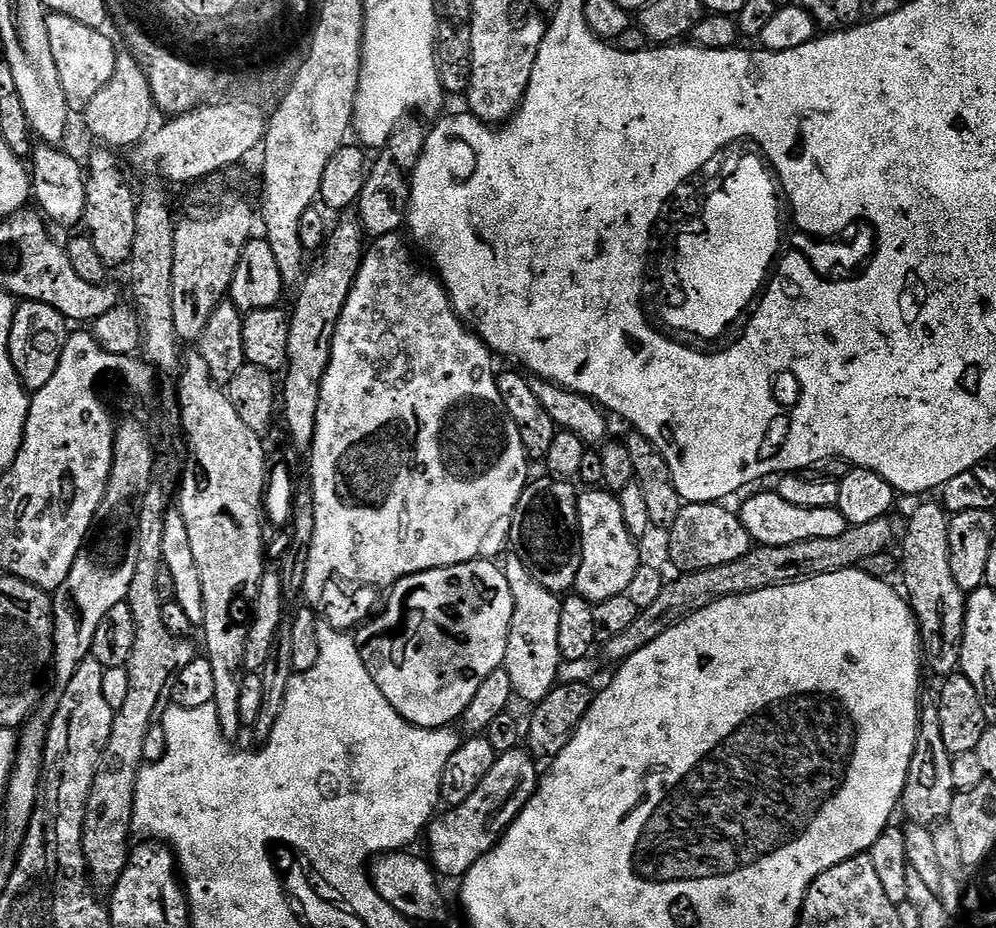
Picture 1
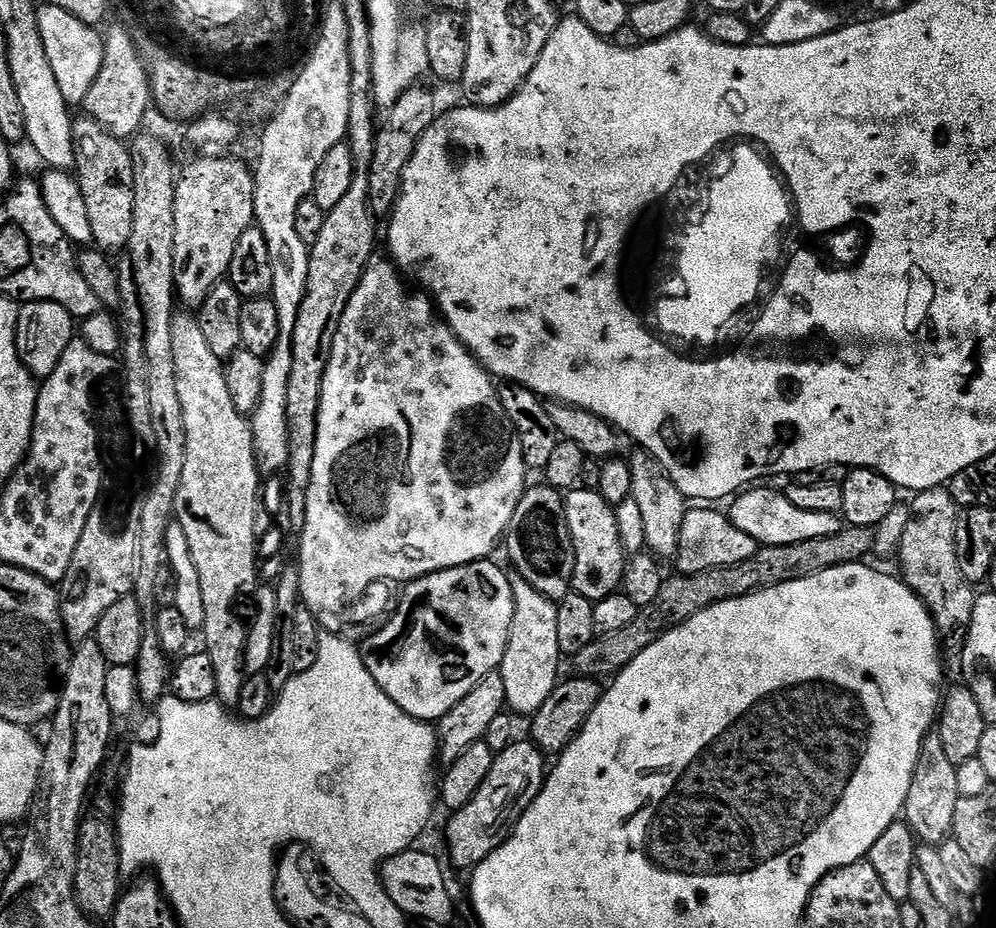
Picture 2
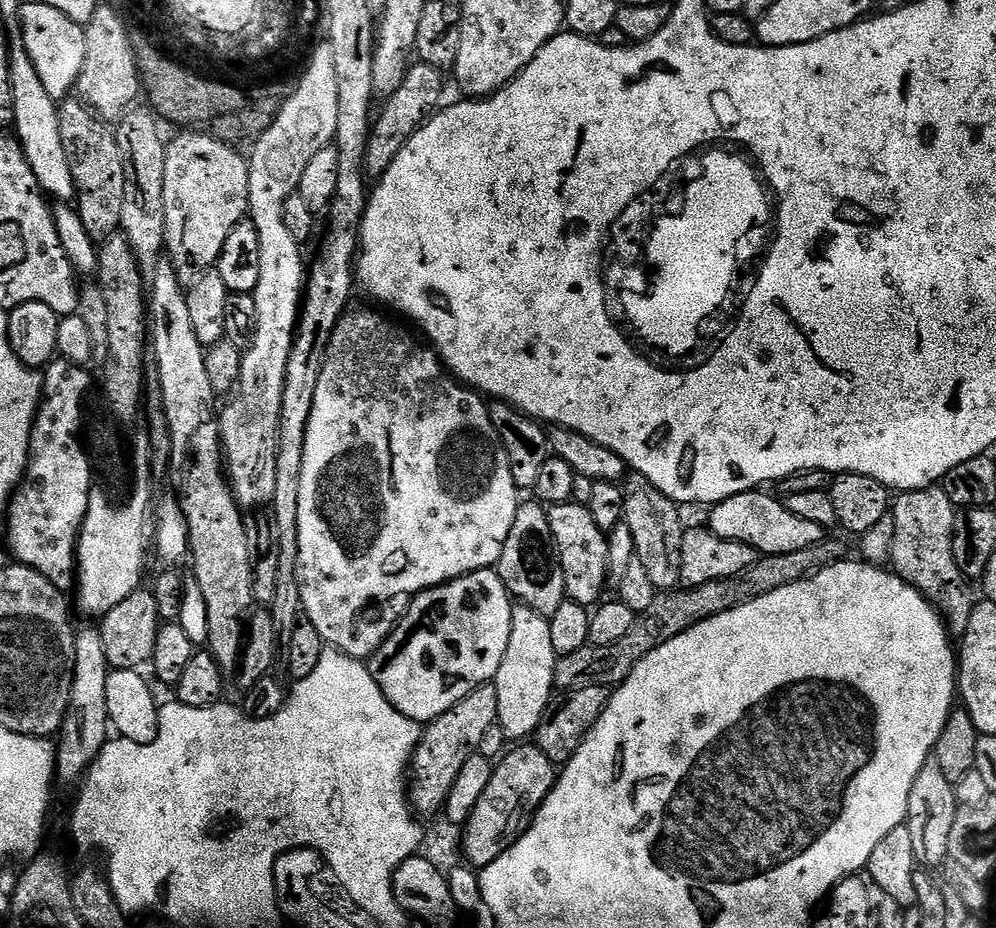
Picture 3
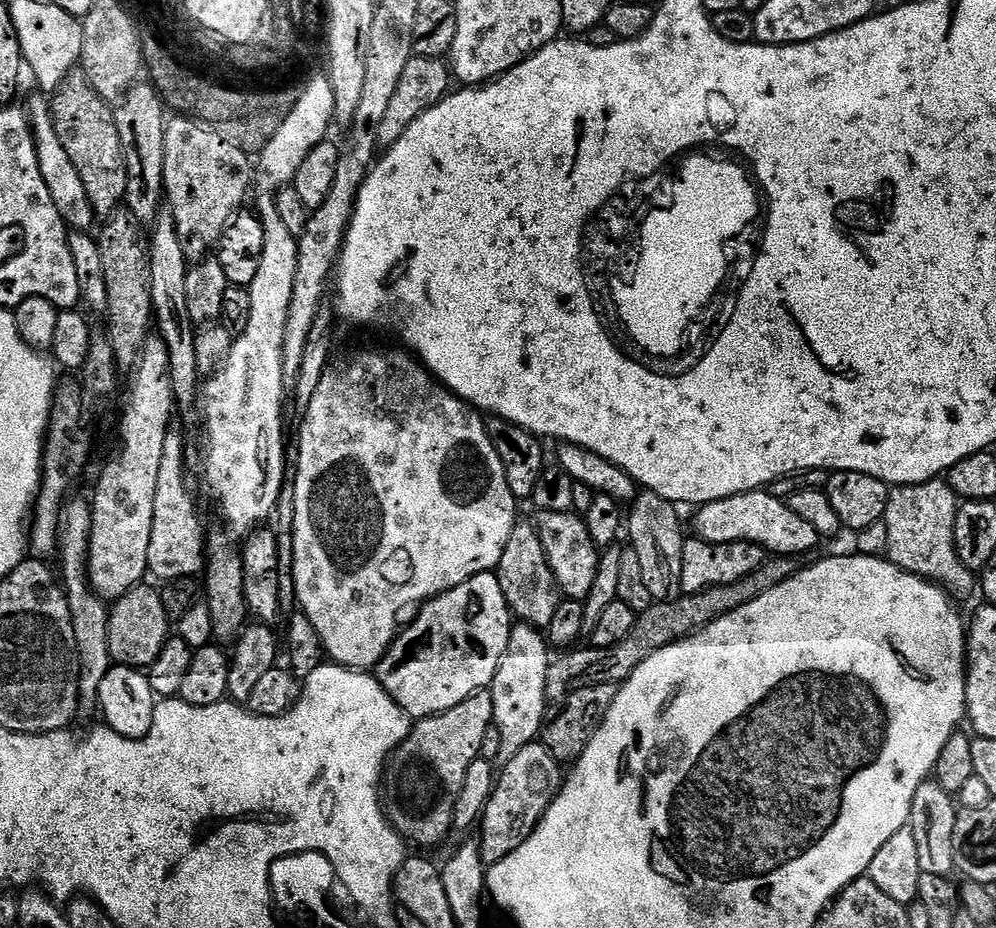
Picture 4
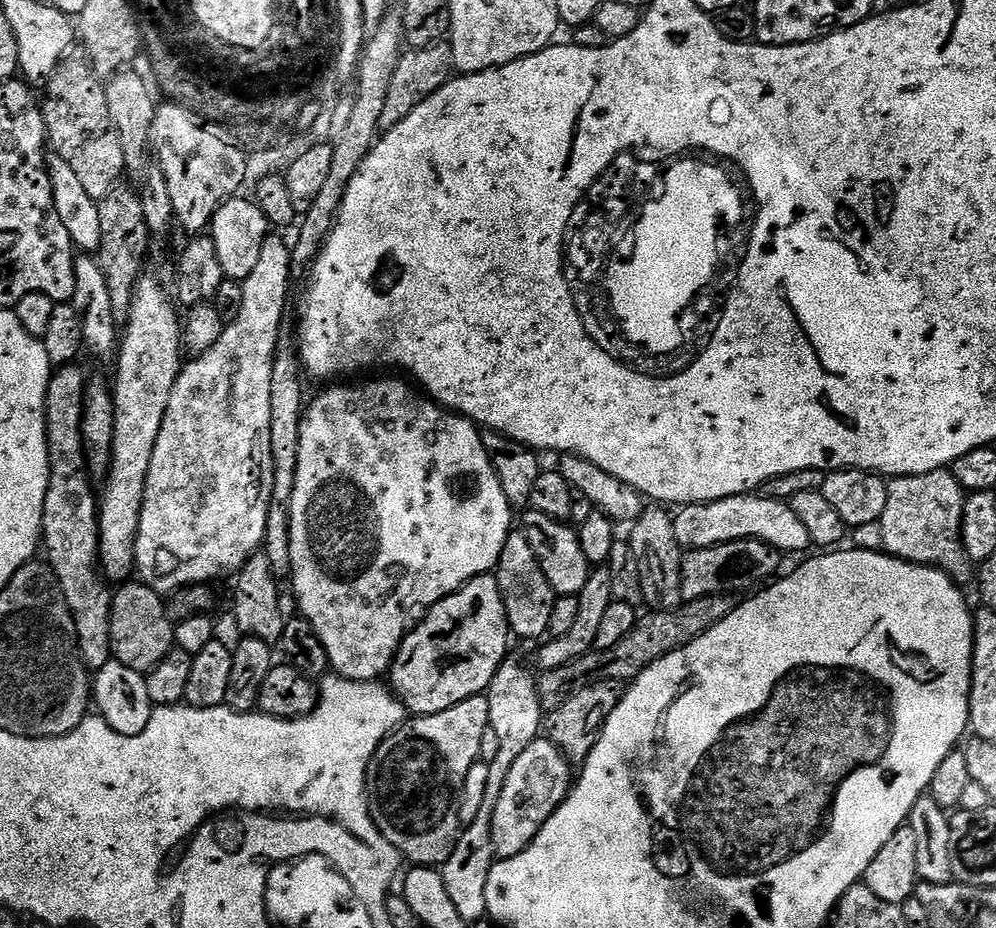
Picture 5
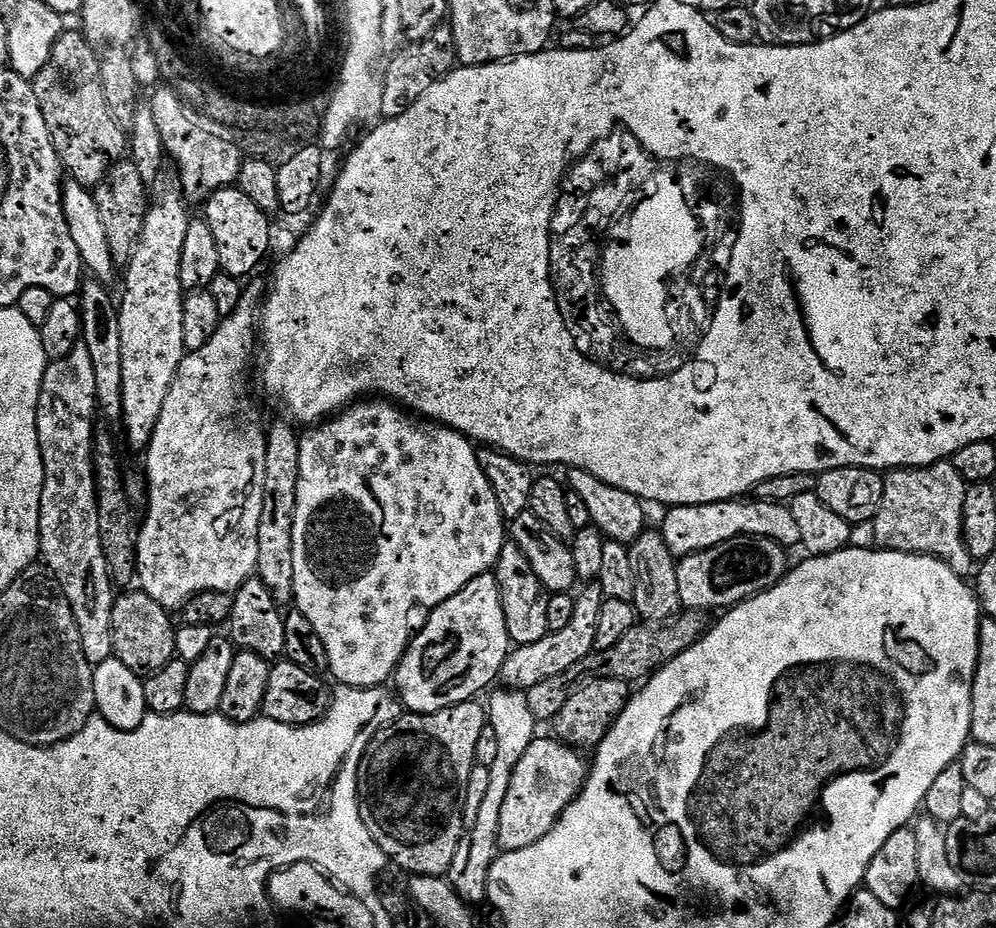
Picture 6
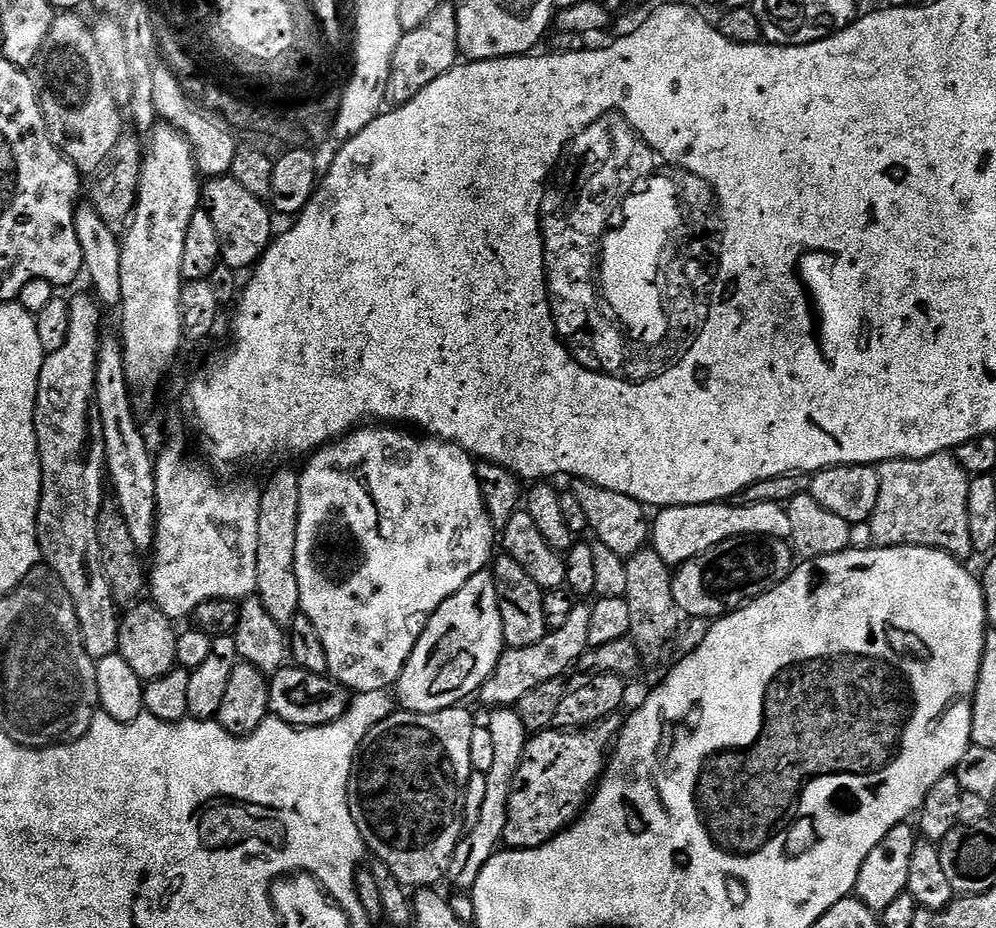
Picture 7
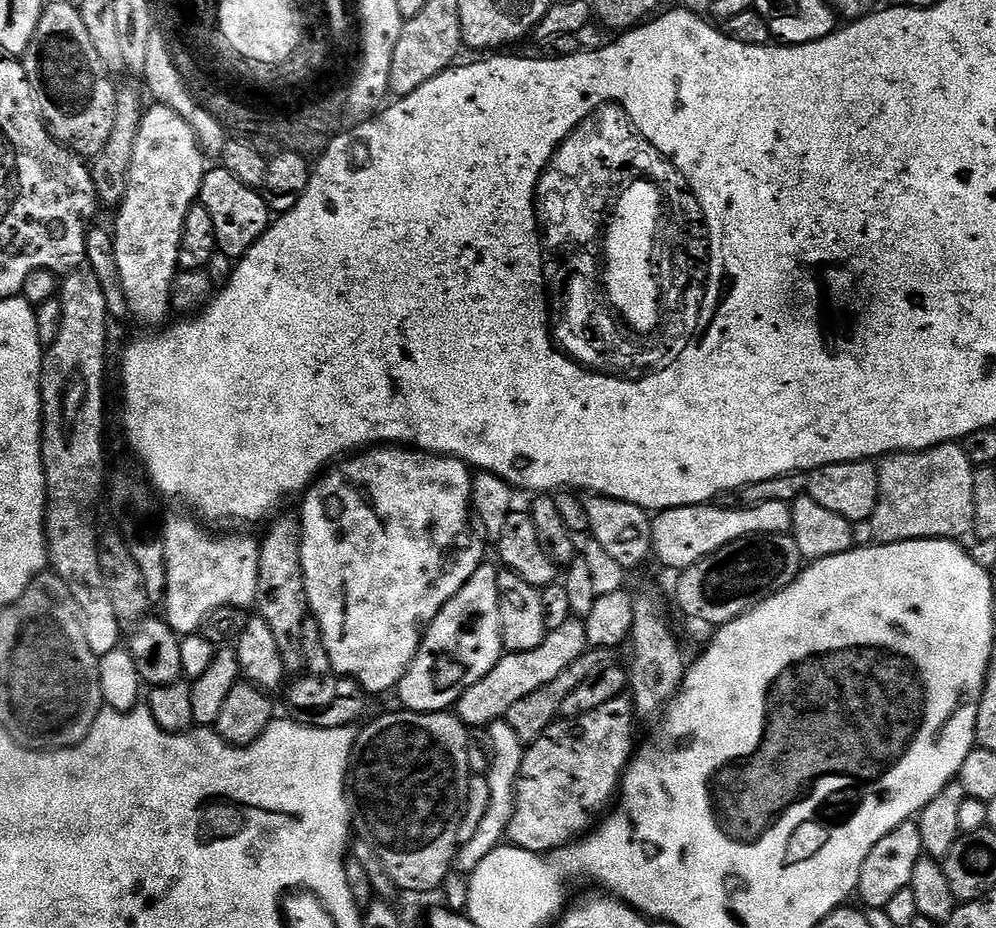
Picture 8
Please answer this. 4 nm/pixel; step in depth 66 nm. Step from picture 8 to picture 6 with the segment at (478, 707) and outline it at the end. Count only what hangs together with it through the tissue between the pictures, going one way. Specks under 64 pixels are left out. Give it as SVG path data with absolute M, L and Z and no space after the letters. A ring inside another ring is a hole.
M589 583L585 588L588 589L576 596L574 619L570 622L570 626L566 626L566 630L549 632L546 638L542 638L542 642L522 644L509 651L499 674L499 679L505 680L508 683L505 685L509 689L527 690L538 686L538 682L546 682L546 678L563 676L564 673L571 672L580 665L582 658L596 651L594 637L598 634L598 618L602 615L606 597L599 583Z

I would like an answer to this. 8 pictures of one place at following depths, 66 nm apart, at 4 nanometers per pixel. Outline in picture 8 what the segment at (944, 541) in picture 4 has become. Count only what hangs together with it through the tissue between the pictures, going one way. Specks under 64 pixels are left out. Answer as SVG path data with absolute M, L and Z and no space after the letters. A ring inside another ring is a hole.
M949 442L921 452L893 452L881 459L880 497L870 521L872 532L881 544L911 540L953 540L961 546L977 543L974 530L974 465L966 458L963 443Z

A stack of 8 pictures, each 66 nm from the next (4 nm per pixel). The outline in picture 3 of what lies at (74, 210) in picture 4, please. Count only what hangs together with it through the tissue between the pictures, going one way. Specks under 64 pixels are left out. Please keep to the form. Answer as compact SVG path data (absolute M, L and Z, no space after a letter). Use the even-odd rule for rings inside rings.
M23 39L12 40L10 70L10 86L14 86L14 134L30 162L30 170L34 170L34 178L38 178L41 190L49 197L57 196L55 199L60 202L75 201L74 174L70 174L66 146L62 146L62 130L58 130L60 110L57 101L46 94L46 86L42 86L42 78L38 78L34 62L30 62Z

